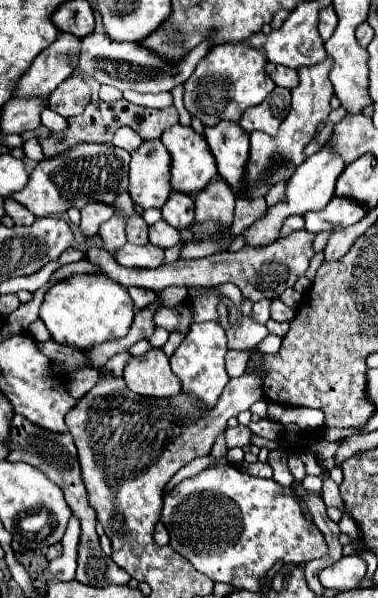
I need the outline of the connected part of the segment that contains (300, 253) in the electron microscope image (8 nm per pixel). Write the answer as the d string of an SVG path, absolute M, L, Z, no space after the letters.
M305 228L295 230L293 234L279 238L277 242L269 246L259 246L259 248L249 248L245 246L239 252L219 252L207 258L197 258L197 260L177 260L167 266L159 266L155 270L125 270L123 266L117 266L113 262L113 256L105 250L87 250L87 258L95 262L97 266L103 268L105 276L111 280L119 282L121 286L139 286L139 288L149 288L149 290L161 290L167 286L201 286L201 288L211 288L217 284L233 282L239 286L243 292L243 298L249 298L251 302L263 300L263 298L273 298L281 294L281 290L291 288L295 284L295 278L305 276L309 262L313 258L313 234L307 232Z

